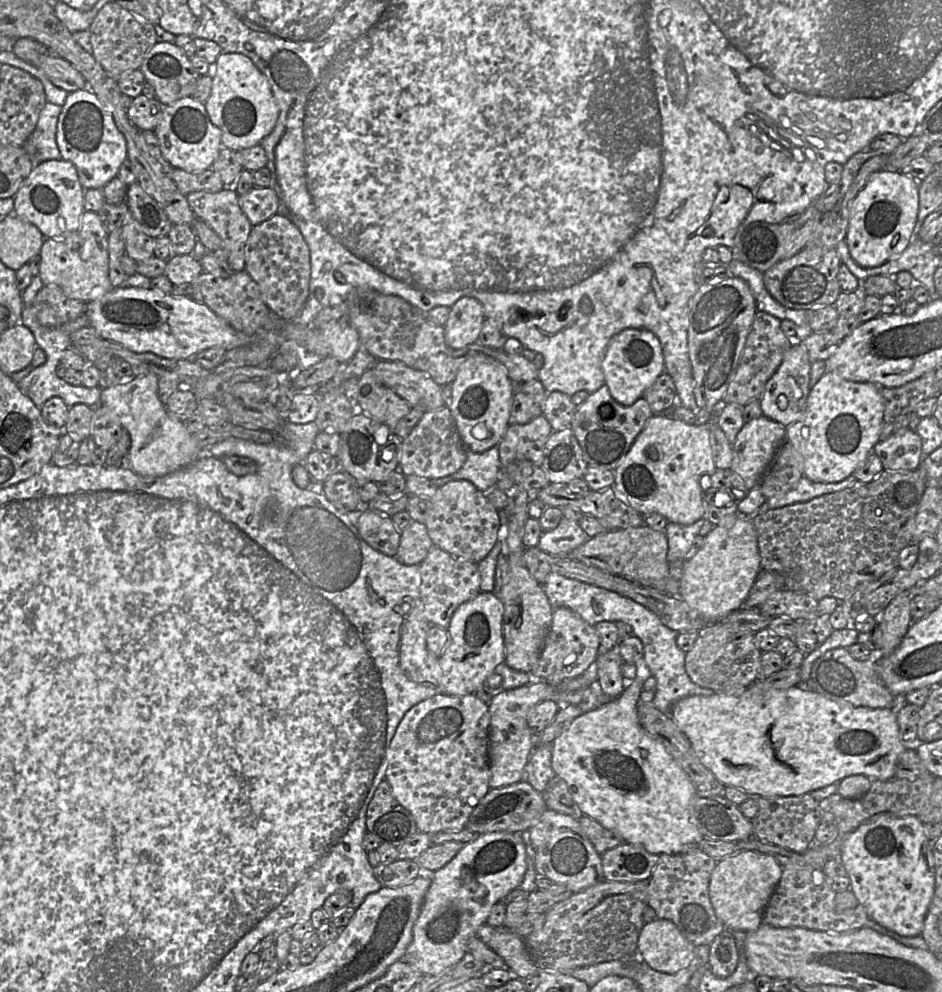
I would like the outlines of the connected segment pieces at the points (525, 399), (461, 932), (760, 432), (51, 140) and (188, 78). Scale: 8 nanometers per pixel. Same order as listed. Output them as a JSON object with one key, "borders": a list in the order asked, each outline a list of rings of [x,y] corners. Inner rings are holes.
{"borders":[[[[539,379],[525,382],[523,388],[513,396],[509,425],[526,424],[532,421],[534,418],[542,415],[544,400],[546,396],[547,391]]],[[[499,831],[476,835],[449,863],[433,873],[420,914],[413,927],[413,939],[400,960],[430,976],[440,974],[459,963],[469,951],[469,940],[477,935],[481,925],[487,923],[494,904],[520,887],[526,869],[525,833]]],[[[764,415],[746,422],[733,443],[731,469],[744,480],[749,489],[758,487],[784,441],[786,441],[786,427],[782,424]]],[[[47,102],[42,109],[36,127],[24,144],[33,166],[46,160],[61,159],[56,142],[56,130],[62,106]]],[[[156,42],[147,52],[140,68],[155,89],[155,98],[167,106],[190,97],[199,77],[189,57],[174,43]]]]}

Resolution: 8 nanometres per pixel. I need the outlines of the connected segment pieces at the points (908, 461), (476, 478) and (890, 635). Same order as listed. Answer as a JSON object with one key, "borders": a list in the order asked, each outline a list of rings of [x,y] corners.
{"borders":[[[[903,428],[879,441],[872,452],[888,471],[912,471],[917,469],[924,457],[920,436],[915,430]]],[[[495,445],[481,453],[468,450],[467,459],[458,471],[449,476],[430,480],[437,487],[441,487],[450,481],[464,479],[472,482],[478,490],[484,492],[497,483],[500,475],[499,447]]],[[[909,591],[899,593],[883,610],[874,616],[876,626],[872,631],[873,643],[875,650],[872,650],[872,656],[875,659],[890,655],[901,643],[906,635],[909,626],[913,622],[910,614],[911,594]]]]}

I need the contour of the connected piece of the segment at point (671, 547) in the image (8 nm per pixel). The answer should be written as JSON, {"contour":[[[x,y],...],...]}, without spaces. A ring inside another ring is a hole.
{"contour":[[[702,518],[690,525],[668,522],[664,532],[668,541],[667,560],[671,564],[671,573],[678,573],[678,568],[688,558],[689,549],[705,520]]]}

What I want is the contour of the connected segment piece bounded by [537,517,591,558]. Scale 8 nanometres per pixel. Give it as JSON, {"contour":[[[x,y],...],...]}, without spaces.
{"contour":[[[562,517],[555,529],[542,532],[537,548],[551,556],[568,558],[569,553],[590,539],[577,522]]]}

